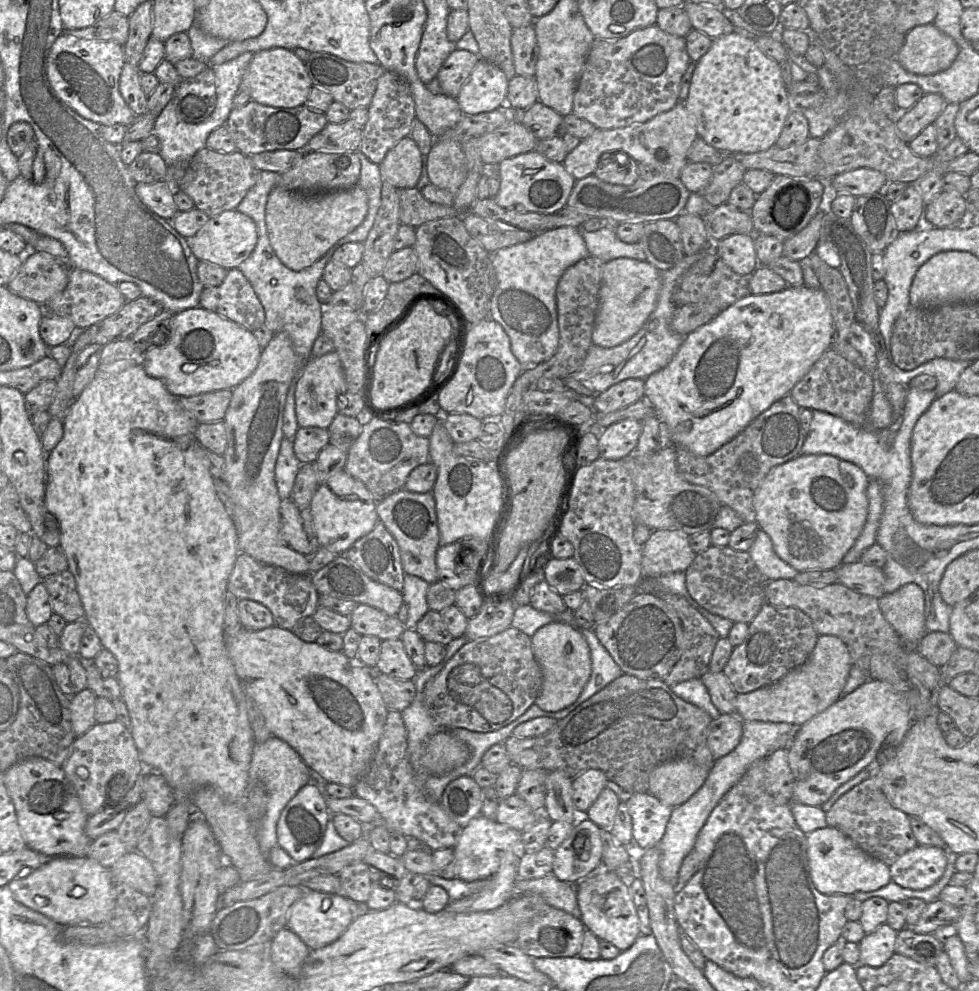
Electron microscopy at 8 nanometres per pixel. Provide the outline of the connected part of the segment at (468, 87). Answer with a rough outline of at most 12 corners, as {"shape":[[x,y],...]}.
{"shape":[[480,59],[457,96],[464,115],[506,104],[509,79]]}

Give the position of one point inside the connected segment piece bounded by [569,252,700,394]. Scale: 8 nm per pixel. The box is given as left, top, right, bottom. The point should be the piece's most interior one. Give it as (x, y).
(651, 349)

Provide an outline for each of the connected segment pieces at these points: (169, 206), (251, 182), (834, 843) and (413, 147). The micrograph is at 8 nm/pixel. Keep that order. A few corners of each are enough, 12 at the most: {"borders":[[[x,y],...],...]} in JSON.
{"borders":[[[165,181],[136,185],[141,202],[165,220],[178,213]],[[205,147],[178,190],[213,218],[235,210],[259,172],[239,151]],[[826,826],[807,834],[812,881],[825,895],[871,892],[889,866]],[[411,135],[388,151],[382,183],[416,187],[422,154]]]}

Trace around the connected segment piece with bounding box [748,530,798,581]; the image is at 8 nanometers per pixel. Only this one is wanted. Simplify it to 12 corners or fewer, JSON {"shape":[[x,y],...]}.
{"shape":[[760,530],[748,550],[767,581],[794,579],[798,571],[775,553]]}

